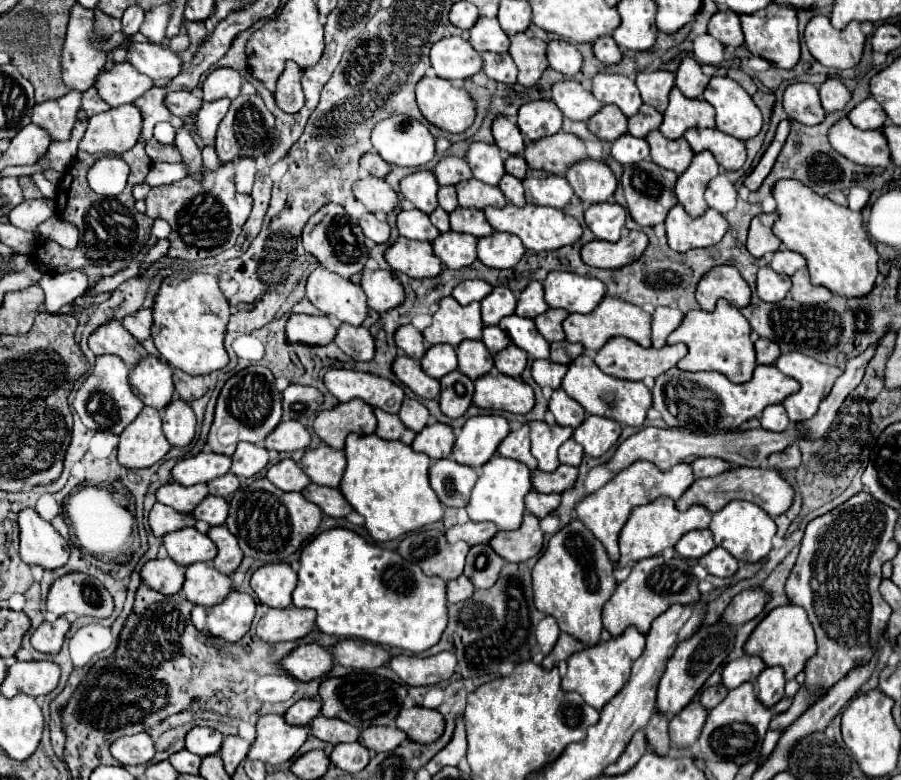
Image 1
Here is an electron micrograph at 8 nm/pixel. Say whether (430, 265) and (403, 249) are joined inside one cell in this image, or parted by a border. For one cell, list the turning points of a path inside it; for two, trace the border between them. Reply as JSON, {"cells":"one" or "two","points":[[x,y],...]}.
{"cells":"one","points":[[411,256]]}

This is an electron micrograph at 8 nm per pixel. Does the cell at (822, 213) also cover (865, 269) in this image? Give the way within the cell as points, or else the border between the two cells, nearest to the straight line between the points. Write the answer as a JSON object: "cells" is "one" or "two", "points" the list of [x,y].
{"cells":"one","points":[[854,266]]}

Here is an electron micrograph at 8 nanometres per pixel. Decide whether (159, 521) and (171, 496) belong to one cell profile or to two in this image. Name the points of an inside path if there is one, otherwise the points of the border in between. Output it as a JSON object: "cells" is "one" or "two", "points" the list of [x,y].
{"cells":"two","points":[[157,503],[170,506],[170,508],[175,508],[176,510],[178,510],[178,512],[183,512],[184,514],[193,513]]}

